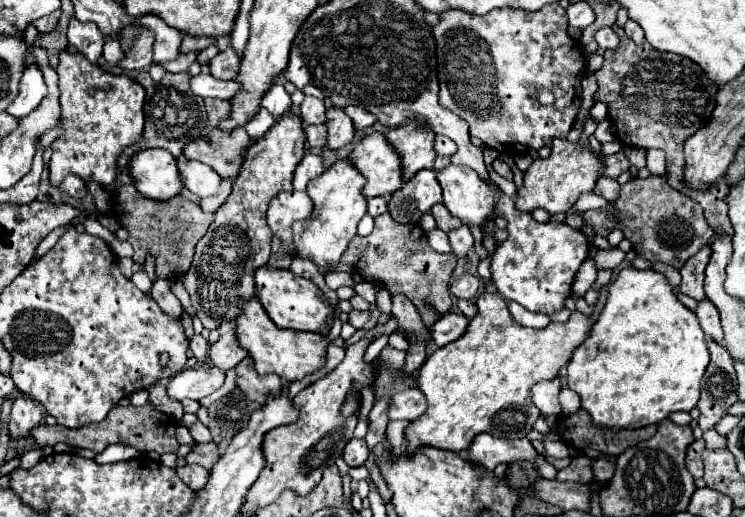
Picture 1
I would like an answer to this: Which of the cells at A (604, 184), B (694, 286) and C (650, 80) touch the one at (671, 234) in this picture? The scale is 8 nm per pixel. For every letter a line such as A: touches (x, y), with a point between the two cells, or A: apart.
A: touches (618, 196)
B: touches (693, 255)
C: touches (694, 201)

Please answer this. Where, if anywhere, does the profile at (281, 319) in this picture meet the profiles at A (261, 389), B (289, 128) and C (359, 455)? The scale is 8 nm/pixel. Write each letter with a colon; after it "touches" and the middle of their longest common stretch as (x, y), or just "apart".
A: apart
B: touches (254, 278)
C: apart

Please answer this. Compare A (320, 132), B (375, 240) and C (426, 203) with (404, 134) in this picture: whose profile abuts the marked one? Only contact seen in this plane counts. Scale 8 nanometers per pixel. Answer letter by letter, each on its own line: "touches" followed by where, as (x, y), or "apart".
A: apart
B: apart
C: touches (418, 171)

